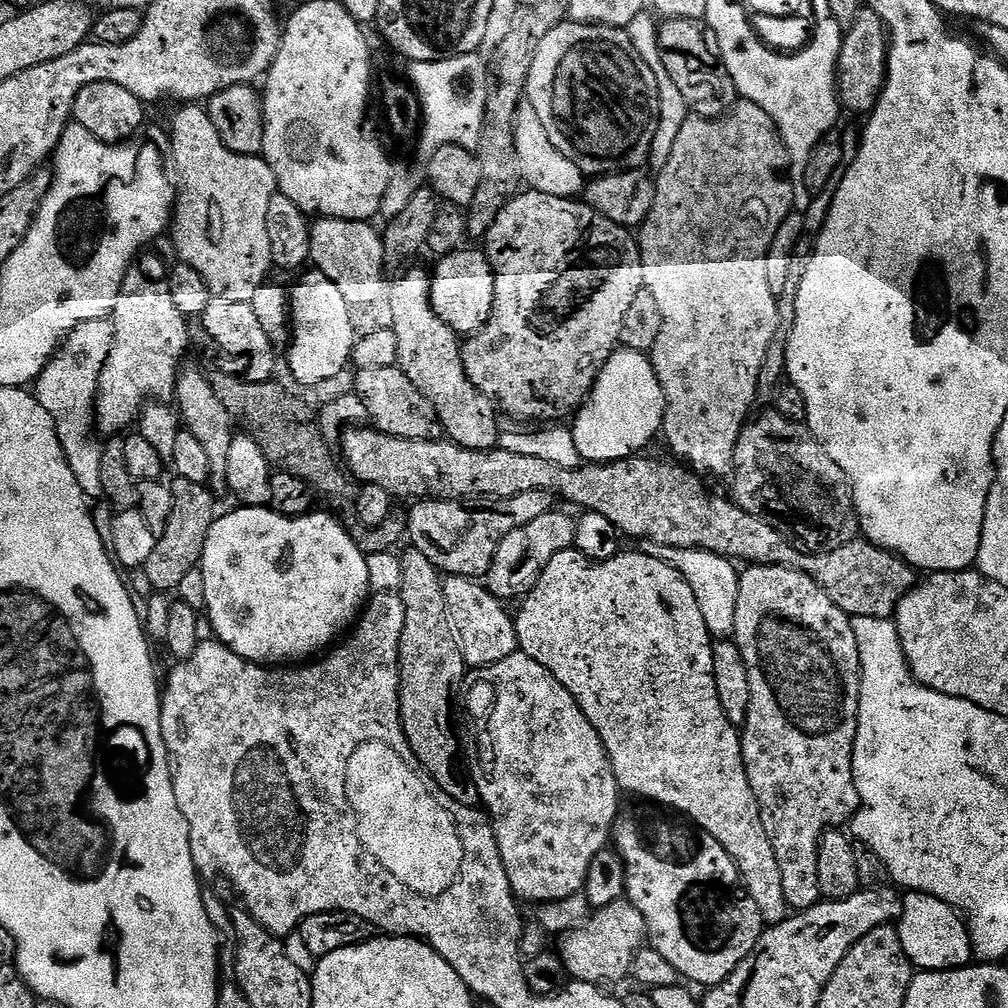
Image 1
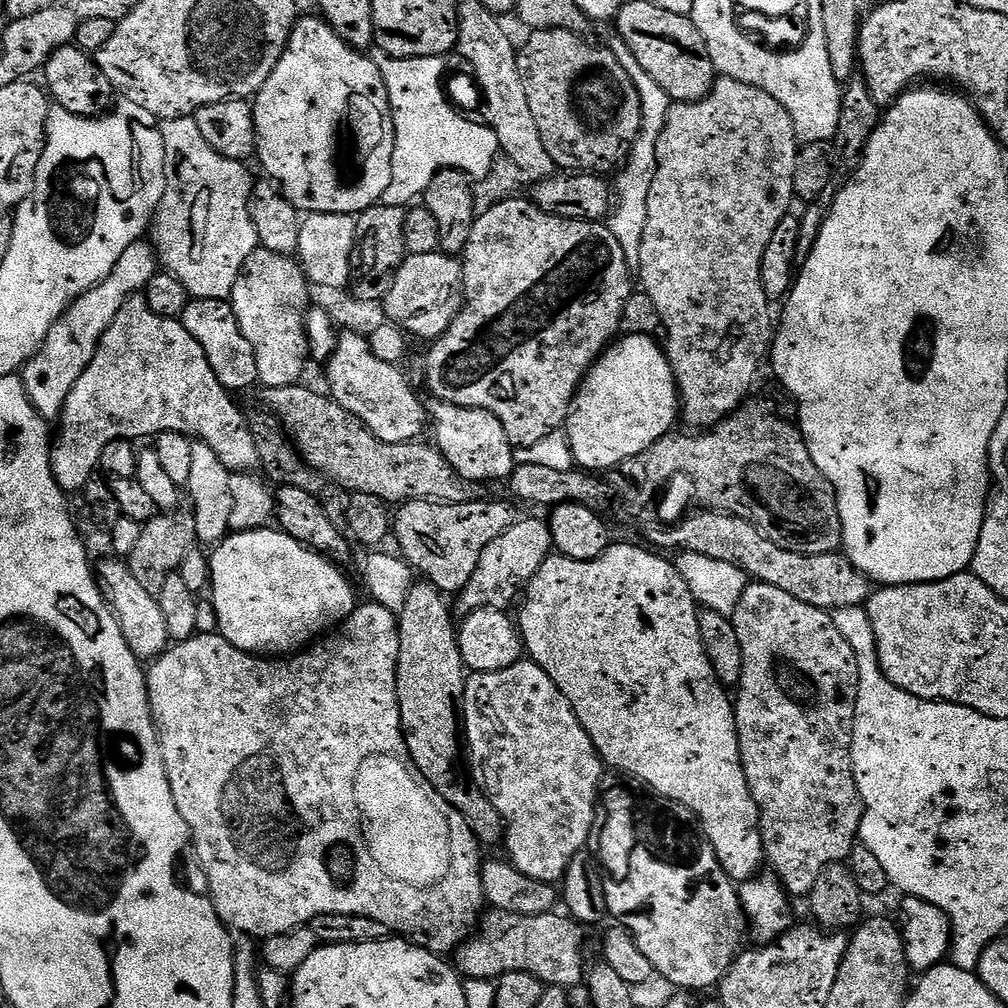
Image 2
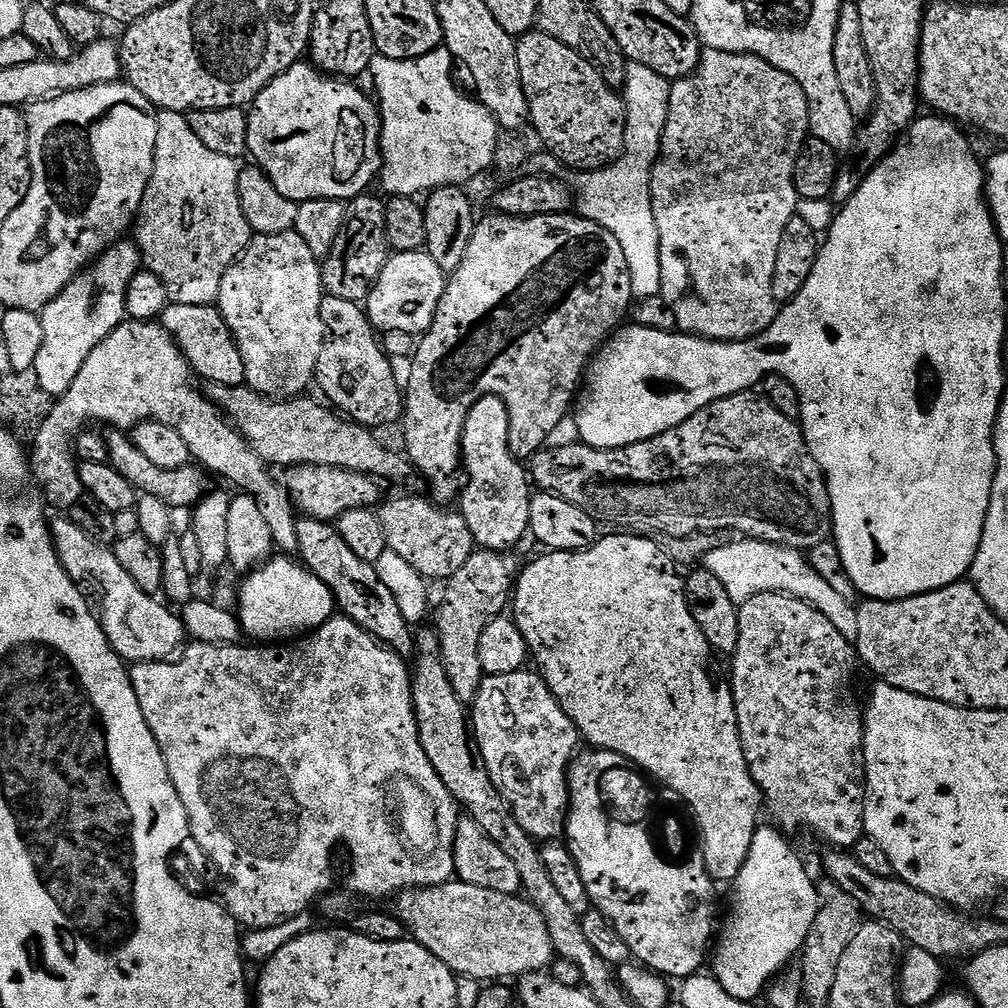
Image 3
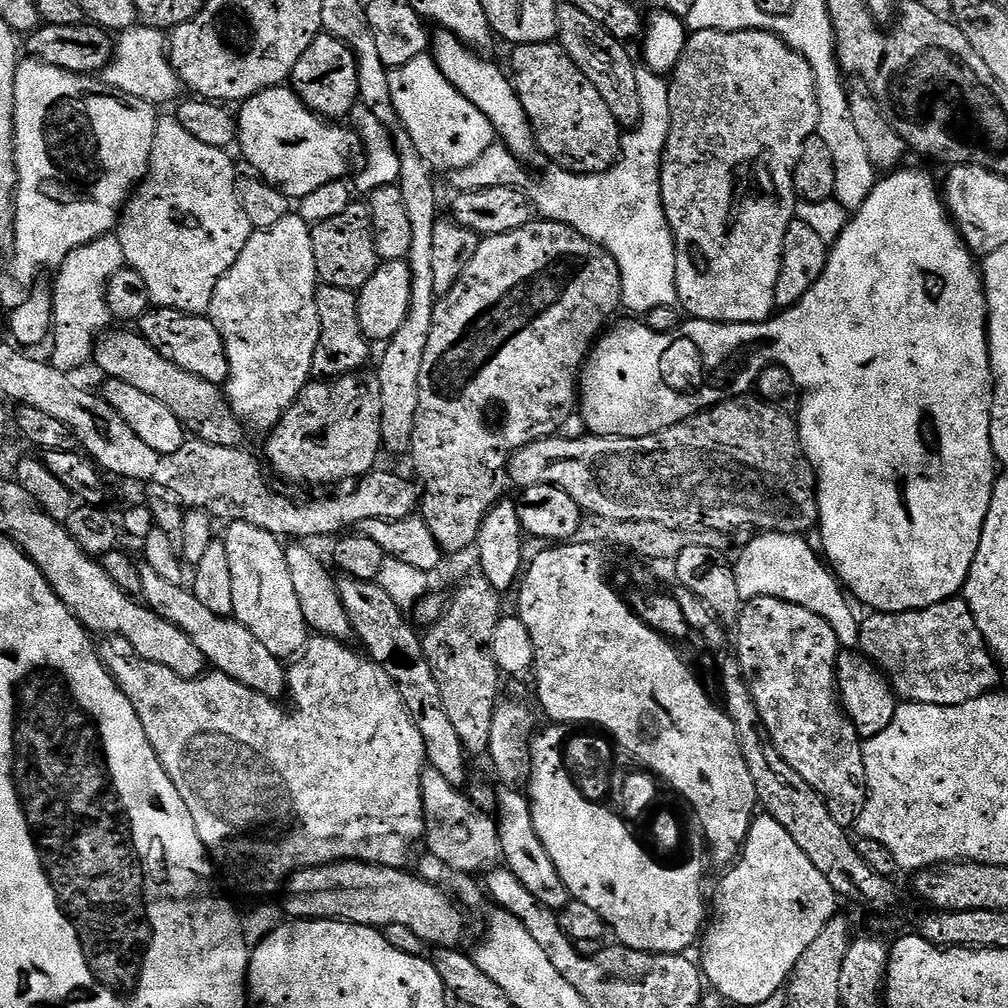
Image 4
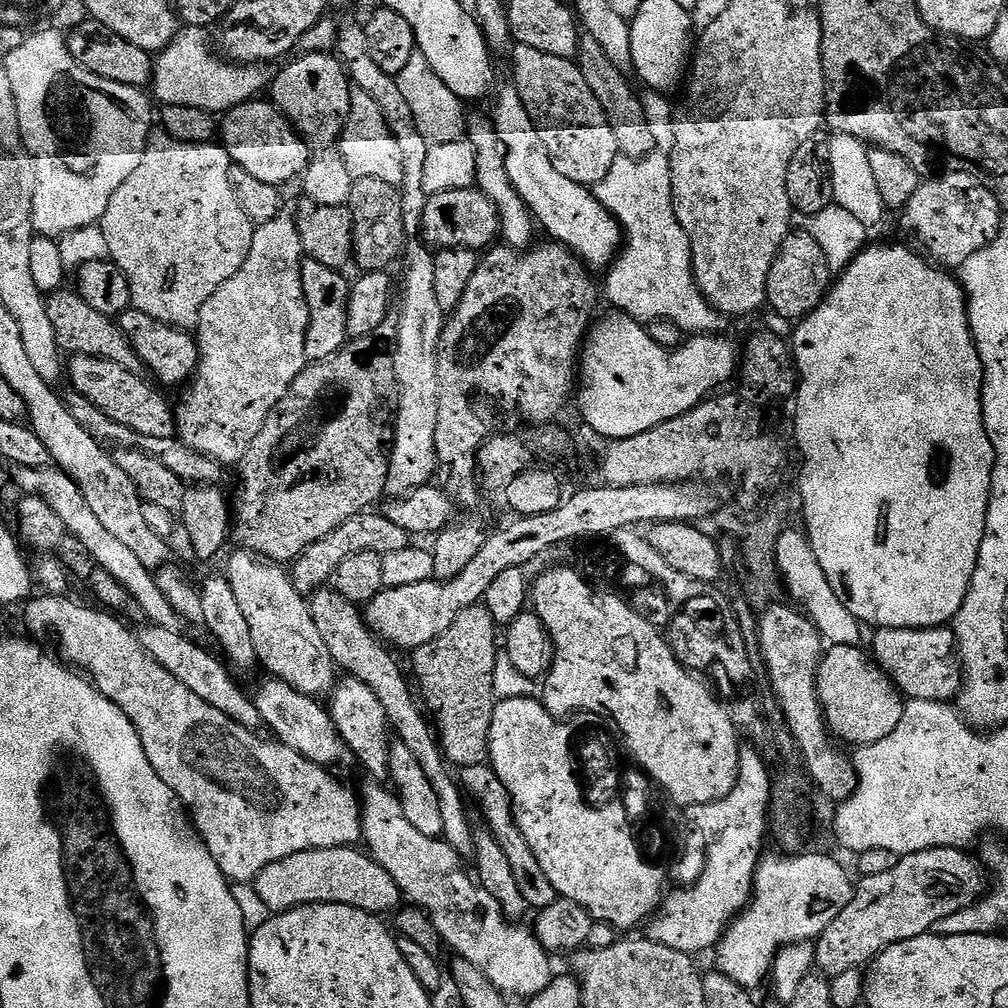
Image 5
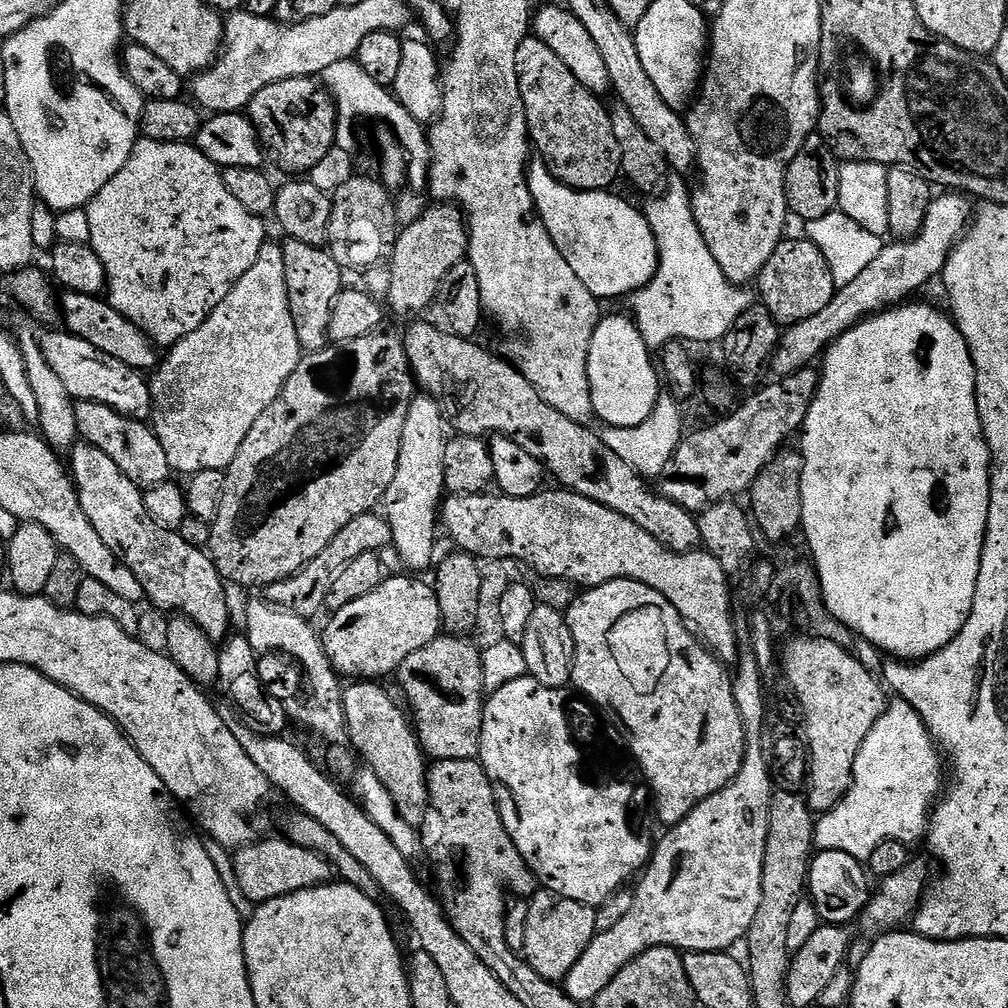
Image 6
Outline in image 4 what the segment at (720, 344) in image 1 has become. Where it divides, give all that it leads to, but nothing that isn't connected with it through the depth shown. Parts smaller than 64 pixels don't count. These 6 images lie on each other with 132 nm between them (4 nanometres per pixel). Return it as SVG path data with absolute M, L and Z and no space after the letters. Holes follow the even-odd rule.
M761 27L737 32L698 30L691 33L684 44L682 58L678 58L676 69L670 73L668 89L670 134L666 142L664 160L660 163L660 193L662 206L666 210L666 222L676 243L676 289L679 307L694 320L709 320L715 324L760 324L769 319L776 308L774 286L778 286L778 274L782 270L782 246L786 230L794 219L798 201L794 170L806 138L816 135L820 117L814 70L810 70L810 62L806 62L806 58L802 58L802 54L795 52L785 40Z

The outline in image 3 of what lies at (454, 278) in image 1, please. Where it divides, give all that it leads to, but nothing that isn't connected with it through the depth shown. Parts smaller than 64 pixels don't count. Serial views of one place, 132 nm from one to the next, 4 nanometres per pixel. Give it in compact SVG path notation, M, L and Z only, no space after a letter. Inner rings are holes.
M427 250L392 252L368 295L368 320L373 328L384 334L390 331L423 334L434 323L434 314L438 314L438 302L442 302L445 283L446 274Z

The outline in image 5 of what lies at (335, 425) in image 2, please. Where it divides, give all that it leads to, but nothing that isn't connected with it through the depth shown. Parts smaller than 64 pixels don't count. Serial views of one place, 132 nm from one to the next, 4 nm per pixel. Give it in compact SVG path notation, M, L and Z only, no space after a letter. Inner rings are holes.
M57 290L47 297L50 326L54 326L56 341L61 353L73 356L93 356L102 358L106 362L114 362L126 370L139 373L142 361L136 351L130 346L126 334L121 330L119 323L113 317L106 314L98 314L88 303L82 302L82 298L75 290Z

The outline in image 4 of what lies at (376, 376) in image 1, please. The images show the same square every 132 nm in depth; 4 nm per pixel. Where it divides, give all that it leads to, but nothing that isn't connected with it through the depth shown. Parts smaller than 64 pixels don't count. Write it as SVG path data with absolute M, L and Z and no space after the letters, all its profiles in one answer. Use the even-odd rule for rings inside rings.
M320 284L316 290L318 318L320 319L320 337L318 346L312 355L313 377L331 380L338 376L356 374L368 360L370 342L362 334L358 322L357 293L350 288L339 288L329 284Z

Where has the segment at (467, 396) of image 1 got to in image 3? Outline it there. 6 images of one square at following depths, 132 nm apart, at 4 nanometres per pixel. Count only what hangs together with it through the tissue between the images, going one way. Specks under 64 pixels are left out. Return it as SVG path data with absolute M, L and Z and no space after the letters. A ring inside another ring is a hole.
M499 402L475 404L464 423L460 451L462 464L466 469L466 483L458 496L458 511L463 516L466 526L470 526L470 534L476 540L476 548L485 552L511 553L512 547L530 532L530 502L534 488L530 483L529 469L516 459L508 445L508 431L511 425L512 419L508 417L508 407Z

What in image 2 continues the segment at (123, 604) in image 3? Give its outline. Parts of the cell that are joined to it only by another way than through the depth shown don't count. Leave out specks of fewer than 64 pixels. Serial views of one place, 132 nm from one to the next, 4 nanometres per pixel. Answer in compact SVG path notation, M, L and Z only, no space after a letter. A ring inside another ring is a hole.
M111 559L95 565L94 571L98 577L98 583L108 603L112 605L112 611L116 613L132 653L141 658L155 658L161 655L170 644L166 630L166 617L162 614L159 599L152 596L150 590L143 588L138 578L134 578L134 574L128 569L123 559Z

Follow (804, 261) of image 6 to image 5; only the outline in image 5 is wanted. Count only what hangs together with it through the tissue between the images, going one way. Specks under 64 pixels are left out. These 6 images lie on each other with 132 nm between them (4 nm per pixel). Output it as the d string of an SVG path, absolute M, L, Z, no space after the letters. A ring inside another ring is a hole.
M789 231L774 266L770 266L767 307L772 307L784 320L799 322L824 301L833 283L834 273L830 270L825 251L818 246L818 242L804 231Z

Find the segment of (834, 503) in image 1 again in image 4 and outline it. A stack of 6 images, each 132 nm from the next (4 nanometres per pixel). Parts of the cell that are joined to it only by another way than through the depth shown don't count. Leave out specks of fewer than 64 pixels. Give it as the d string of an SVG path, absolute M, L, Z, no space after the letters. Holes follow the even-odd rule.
M737 395L716 404L705 412L694 414L674 426L661 432L655 432L642 438L626 438L625 436L593 436L587 434L582 437L567 440L559 435L549 436L547 440L539 440L533 444L522 446L513 452L508 460L508 479L517 489L523 490L530 486L558 486L558 490L566 490L574 502L578 502L581 513L601 515L602 518L616 520L633 520L634 522L660 522L672 528L713 528L715 531L731 533L732 528L756 528L760 532L781 532L804 536L815 529L820 522L820 507L816 501L816 471L812 463L806 458L804 448L800 444L800 430L797 421L789 413L778 410L764 400L748 396Z

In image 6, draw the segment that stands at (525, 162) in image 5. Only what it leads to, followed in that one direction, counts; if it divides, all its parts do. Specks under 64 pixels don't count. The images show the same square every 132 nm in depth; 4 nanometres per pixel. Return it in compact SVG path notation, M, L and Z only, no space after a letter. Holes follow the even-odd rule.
M539 158L533 159L528 165L528 185L536 203L536 213L542 218L550 238L554 238L554 246L558 246L562 258L566 258L574 274L578 274L582 286L586 286L586 290L590 290L597 300L607 302L619 296L631 297L632 293L642 290L655 278L660 265L660 251L650 230L650 222L639 207L635 208L630 201L620 196L611 196L613 193L608 190L579 192L576 188L566 186L554 178L552 171Z

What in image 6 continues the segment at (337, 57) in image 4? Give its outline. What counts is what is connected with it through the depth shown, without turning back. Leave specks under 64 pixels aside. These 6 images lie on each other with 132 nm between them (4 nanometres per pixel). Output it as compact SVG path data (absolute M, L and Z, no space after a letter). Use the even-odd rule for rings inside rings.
M311 76L302 78L290 78L282 82L274 82L266 86L266 90L258 90L254 98L248 103L246 115L252 121L260 136L260 142L264 145L265 153L276 159L276 164L288 174L308 174L318 161L330 150L336 147L336 103L332 101L332 95L324 89L319 79Z

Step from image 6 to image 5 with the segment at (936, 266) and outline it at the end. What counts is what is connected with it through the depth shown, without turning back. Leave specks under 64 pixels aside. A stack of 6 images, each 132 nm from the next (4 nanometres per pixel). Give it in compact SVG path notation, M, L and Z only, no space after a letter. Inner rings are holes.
M946 172L925 179L902 209L905 230L913 232L919 247L945 270L959 270L966 258L990 246L1000 233L1000 215L1002 209L994 194L976 176L965 172Z

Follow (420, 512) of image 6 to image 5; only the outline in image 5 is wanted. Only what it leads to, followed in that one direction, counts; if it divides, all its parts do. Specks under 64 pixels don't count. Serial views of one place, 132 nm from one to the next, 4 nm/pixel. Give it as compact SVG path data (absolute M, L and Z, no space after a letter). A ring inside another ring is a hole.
M409 239L406 244L408 273L404 276L404 301L398 315L398 338L393 354L396 384L400 387L400 399L396 405L394 431L390 436L388 457L388 481L384 487L389 497L408 496L416 488L423 488L437 475L434 450L434 426L438 426L438 366L436 355L440 353L440 336L444 332L446 313L438 306L434 295L433 249L419 239Z

